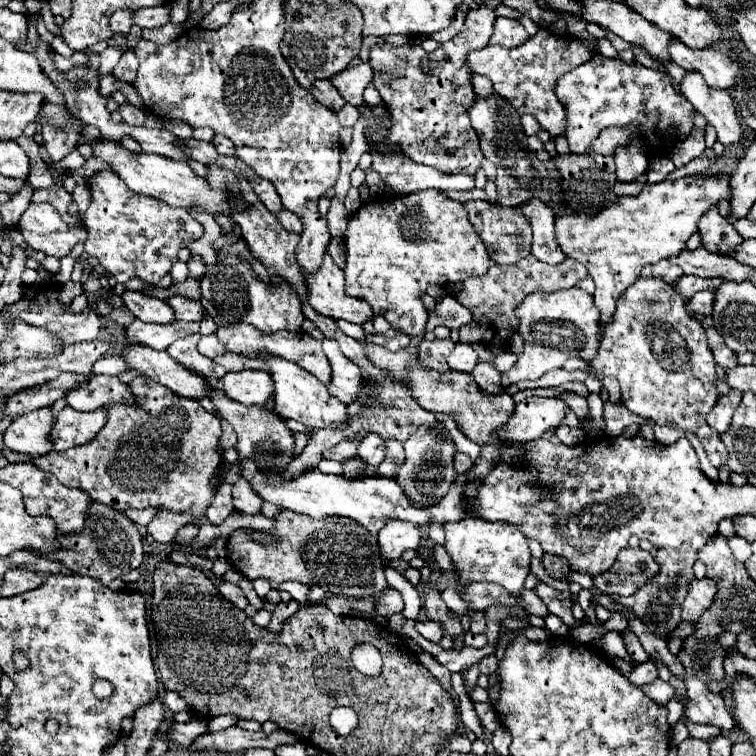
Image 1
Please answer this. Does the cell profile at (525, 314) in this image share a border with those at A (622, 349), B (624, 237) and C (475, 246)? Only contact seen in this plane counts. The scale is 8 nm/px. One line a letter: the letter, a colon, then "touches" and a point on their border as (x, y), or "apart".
A: touches (597, 350)
B: touches (599, 316)
C: apart

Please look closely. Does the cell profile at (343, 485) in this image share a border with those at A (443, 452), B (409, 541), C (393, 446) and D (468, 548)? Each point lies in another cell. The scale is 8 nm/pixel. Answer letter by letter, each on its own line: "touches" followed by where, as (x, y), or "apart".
A: touches (423, 504)
B: touches (401, 520)
C: touches (386, 476)
D: touches (457, 520)

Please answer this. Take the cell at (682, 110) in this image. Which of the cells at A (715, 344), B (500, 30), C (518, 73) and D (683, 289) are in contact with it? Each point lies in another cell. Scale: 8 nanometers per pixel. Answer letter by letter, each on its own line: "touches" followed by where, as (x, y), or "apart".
A: apart
B: apart
C: touches (557, 95)
D: apart

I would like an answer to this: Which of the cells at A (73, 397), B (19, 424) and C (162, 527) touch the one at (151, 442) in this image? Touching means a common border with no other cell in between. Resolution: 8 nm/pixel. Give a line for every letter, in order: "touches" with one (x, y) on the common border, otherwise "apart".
A: touches (124, 402)
B: touches (44, 454)
C: touches (180, 513)

